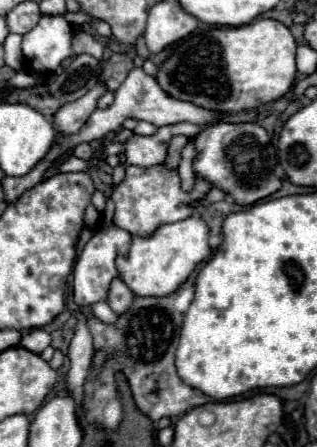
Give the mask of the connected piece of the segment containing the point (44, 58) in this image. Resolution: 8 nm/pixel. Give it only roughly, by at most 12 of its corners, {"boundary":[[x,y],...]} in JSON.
{"boundary":[[41,16],[23,36],[29,68],[53,72],[71,56],[73,26]]}

